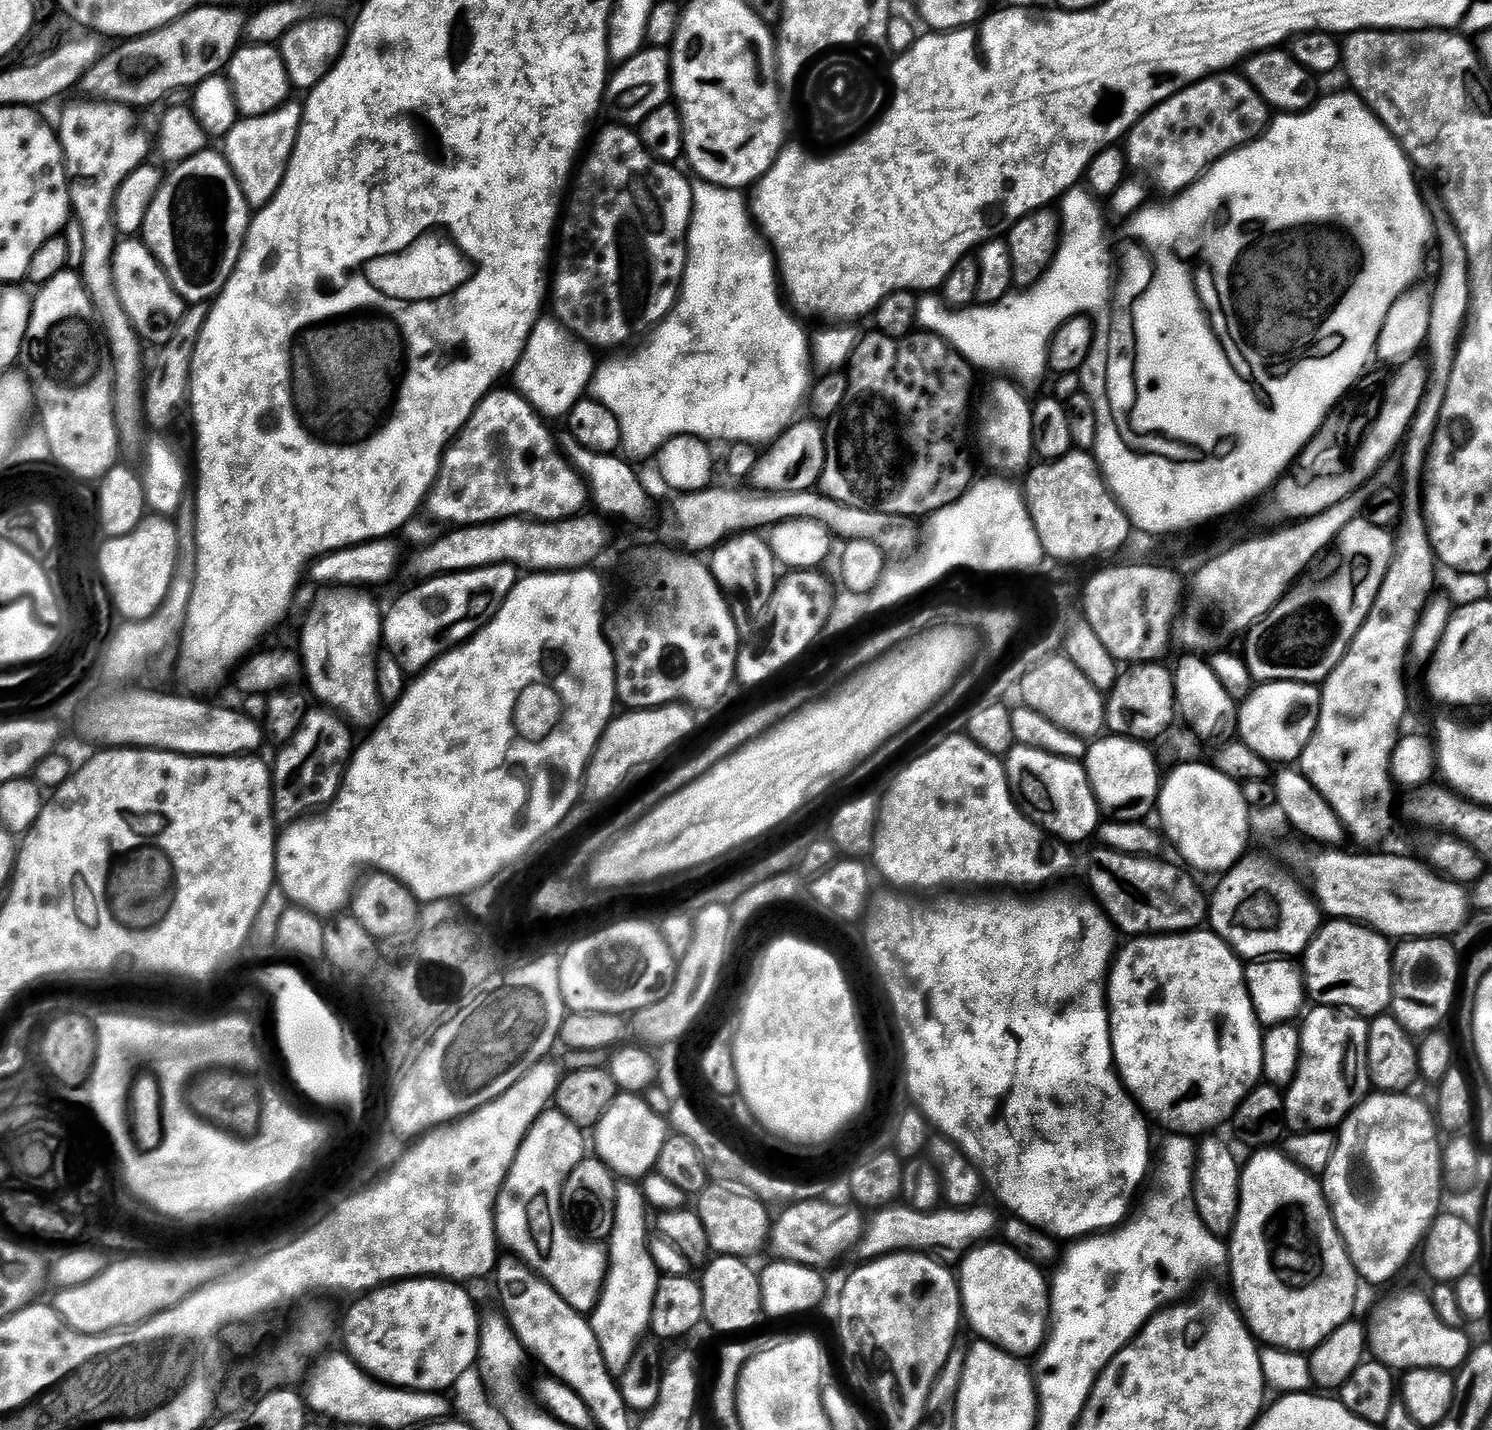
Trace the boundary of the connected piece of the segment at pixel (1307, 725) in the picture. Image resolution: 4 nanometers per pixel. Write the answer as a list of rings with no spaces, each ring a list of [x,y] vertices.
[[[1278,679],[1273,684],[1257,683],[1239,705],[1238,738],[1263,760],[1276,766],[1288,766],[1299,761],[1318,726],[1321,689],[1315,684]]]

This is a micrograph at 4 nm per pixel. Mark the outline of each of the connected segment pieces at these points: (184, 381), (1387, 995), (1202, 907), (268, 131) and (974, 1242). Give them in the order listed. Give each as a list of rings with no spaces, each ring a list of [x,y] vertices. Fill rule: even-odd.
[[[196,302],[185,311],[182,322],[174,330],[170,342],[166,342],[159,349],[156,361],[151,361],[146,372],[144,385],[144,420],[152,428],[168,428],[176,420],[180,407],[185,407],[190,396],[192,382],[192,359],[194,350],[198,346],[198,338],[202,334],[202,326],[208,320],[209,305]]]
[[[1329,919],[1302,953],[1309,999],[1321,1007],[1344,1006],[1343,1009],[1364,1016],[1383,1015],[1392,1005],[1393,951],[1389,937],[1374,929],[1351,920]]]
[[[1103,846],[1097,849],[1088,868],[1088,880],[1096,891],[1095,899],[1121,933],[1129,932],[1127,935],[1132,938],[1175,934],[1191,932],[1199,929],[1203,920],[1205,923],[1210,904],[1206,892],[1204,896],[1203,890],[1192,881],[1191,871],[1163,864],[1160,858],[1127,856]]]
[[[289,102],[261,116],[245,116],[237,119],[233,128],[223,137],[222,155],[231,166],[237,182],[240,183],[249,209],[264,208],[274,198],[274,194],[278,194],[286,178],[286,170],[303,117],[303,107],[299,103]]]
[[[885,1206],[875,1213],[876,1224],[884,1231],[885,1249],[927,1254],[948,1266],[959,1265],[973,1248],[983,1245],[996,1228],[996,1216],[988,1208],[941,1207],[934,1212],[919,1212],[907,1206]]]

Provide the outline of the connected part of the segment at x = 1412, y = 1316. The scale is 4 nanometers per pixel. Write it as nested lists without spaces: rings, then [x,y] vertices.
[[[1396,1292],[1386,1297],[1366,1320],[1366,1344],[1371,1355],[1393,1370],[1436,1368],[1451,1373],[1463,1368],[1470,1351],[1466,1333],[1446,1326],[1438,1318],[1431,1299],[1420,1292]]]

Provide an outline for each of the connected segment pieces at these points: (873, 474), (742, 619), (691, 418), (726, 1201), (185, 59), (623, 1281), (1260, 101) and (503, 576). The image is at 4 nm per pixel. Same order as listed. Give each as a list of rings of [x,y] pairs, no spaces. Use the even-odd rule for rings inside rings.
[[[872,330],[869,336],[861,335],[852,352],[852,357],[846,364],[848,385],[840,409],[827,421],[824,434],[826,460],[820,475],[818,485],[823,495],[829,496],[834,502],[845,508],[862,508],[874,512],[885,512],[891,516],[910,516],[913,518],[928,518],[932,513],[950,506],[958,498],[962,498],[972,487],[972,456],[964,449],[964,439],[968,436],[968,407],[972,404],[972,372],[973,365],[961,352],[950,347],[941,336],[934,336],[923,330],[907,336],[904,340],[895,340],[889,336]]]
[[[751,532],[731,537],[713,551],[714,556],[710,559],[712,573],[730,599],[732,617],[735,618],[736,628],[741,634],[747,633],[752,616],[761,617],[767,611],[778,579],[775,556],[769,550],[767,541],[756,536],[759,535]]]
[[[693,175],[692,185],[692,221],[688,227],[688,261],[684,271],[684,281],[680,283],[680,295],[676,305],[668,311],[668,317],[661,320],[655,328],[643,337],[644,345],[633,350],[629,356],[620,356],[617,360],[608,360],[597,367],[592,376],[590,392],[594,399],[614,418],[618,418],[620,427],[620,448],[629,461],[644,460],[647,456],[655,457],[664,444],[676,436],[697,436],[705,442],[728,440],[741,444],[763,445],[763,440],[774,442],[787,428],[791,428],[797,419],[796,411],[802,408],[810,391],[810,336],[804,333],[801,321],[786,307],[782,299],[782,290],[778,285],[778,269],[771,247],[758,231],[750,211],[749,201],[743,191],[735,188],[720,188]]]
[[[716,1182],[709,1183],[708,1187],[695,1197],[694,1211],[699,1214],[702,1226],[706,1226],[708,1247],[716,1256],[752,1258],[752,1255],[763,1244],[765,1247],[770,1240],[774,1220],[771,1215],[768,1217],[769,1205],[750,1192],[727,1187],[723,1188]]]
[[[197,6],[156,32],[125,39],[117,43],[120,45],[113,52],[105,51],[78,88],[84,91],[81,93],[85,97],[93,100],[126,104],[133,110],[148,110],[179,88],[192,90],[211,76],[221,75],[245,36],[246,16],[243,11],[235,7]]]
[[[627,1178],[616,1185],[616,1209],[614,1210],[614,1226],[612,1234],[606,1241],[608,1253],[608,1277],[604,1279],[604,1288],[600,1291],[600,1300],[596,1309],[590,1313],[590,1323],[598,1338],[598,1346],[602,1350],[602,1358],[606,1362],[613,1377],[619,1378],[633,1367],[632,1359],[636,1356],[636,1347],[640,1339],[649,1335],[652,1327],[652,1311],[654,1310],[654,1294],[658,1290],[658,1282],[662,1275],[656,1269],[656,1260],[652,1257],[652,1248],[648,1245],[648,1228],[650,1232],[650,1209],[644,1203],[644,1189],[639,1183]]]
[[[1243,75],[1208,76],[1156,105],[1134,125],[1126,137],[1128,163],[1135,171],[1156,176],[1162,191],[1179,194],[1223,156],[1258,139],[1269,123],[1268,103]]]
[[[495,564],[489,568],[475,568],[473,572],[450,572],[446,576],[433,576],[425,579],[423,582],[420,582],[420,585],[418,585],[417,588],[412,588],[405,594],[405,596],[398,597],[397,600],[393,602],[392,609],[390,609],[389,612],[387,609],[386,615],[382,620],[382,640],[386,645],[387,651],[394,654],[396,661],[404,667],[405,673],[419,674],[431,668],[445,652],[450,652],[452,649],[460,647],[464,641],[471,640],[472,637],[484,627],[484,625],[490,623],[490,621],[494,619],[496,611],[502,606],[502,602],[506,602],[506,598],[510,594],[510,590],[515,586],[517,579],[517,569],[510,564]]]

